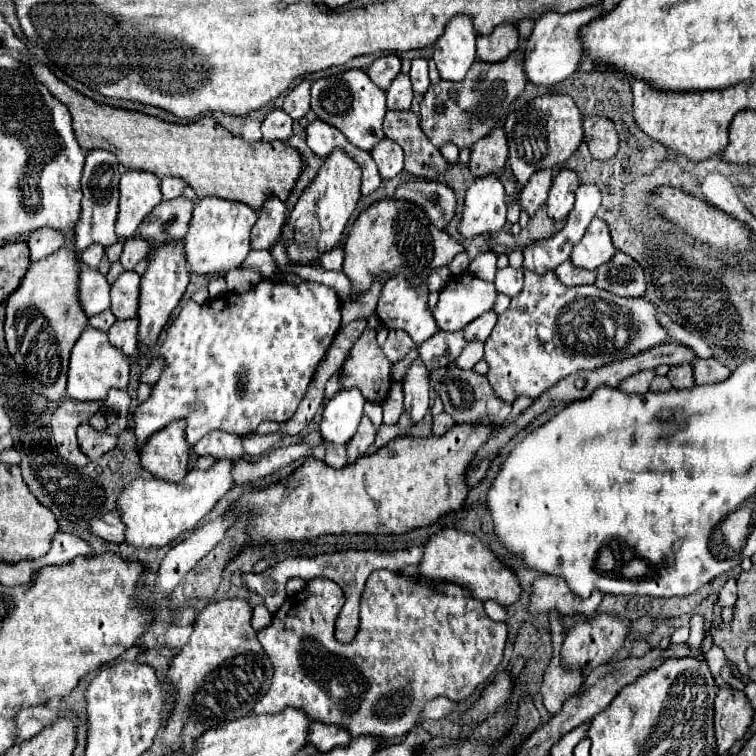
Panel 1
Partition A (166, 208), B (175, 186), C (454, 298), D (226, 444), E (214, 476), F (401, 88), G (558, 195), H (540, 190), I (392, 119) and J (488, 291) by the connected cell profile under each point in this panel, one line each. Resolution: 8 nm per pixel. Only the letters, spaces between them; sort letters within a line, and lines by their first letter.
A
B
C J
D
E
F
G
H
I

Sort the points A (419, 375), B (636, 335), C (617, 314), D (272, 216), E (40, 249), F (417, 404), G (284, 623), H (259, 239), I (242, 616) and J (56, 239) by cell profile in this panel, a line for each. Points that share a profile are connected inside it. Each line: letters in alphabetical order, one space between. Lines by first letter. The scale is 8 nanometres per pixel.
A F
B C
D H
E J
G
I

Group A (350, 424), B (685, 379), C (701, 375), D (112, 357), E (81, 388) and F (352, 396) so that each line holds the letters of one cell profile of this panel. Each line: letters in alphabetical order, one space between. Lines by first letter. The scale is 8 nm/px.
A F
B
C
D E

